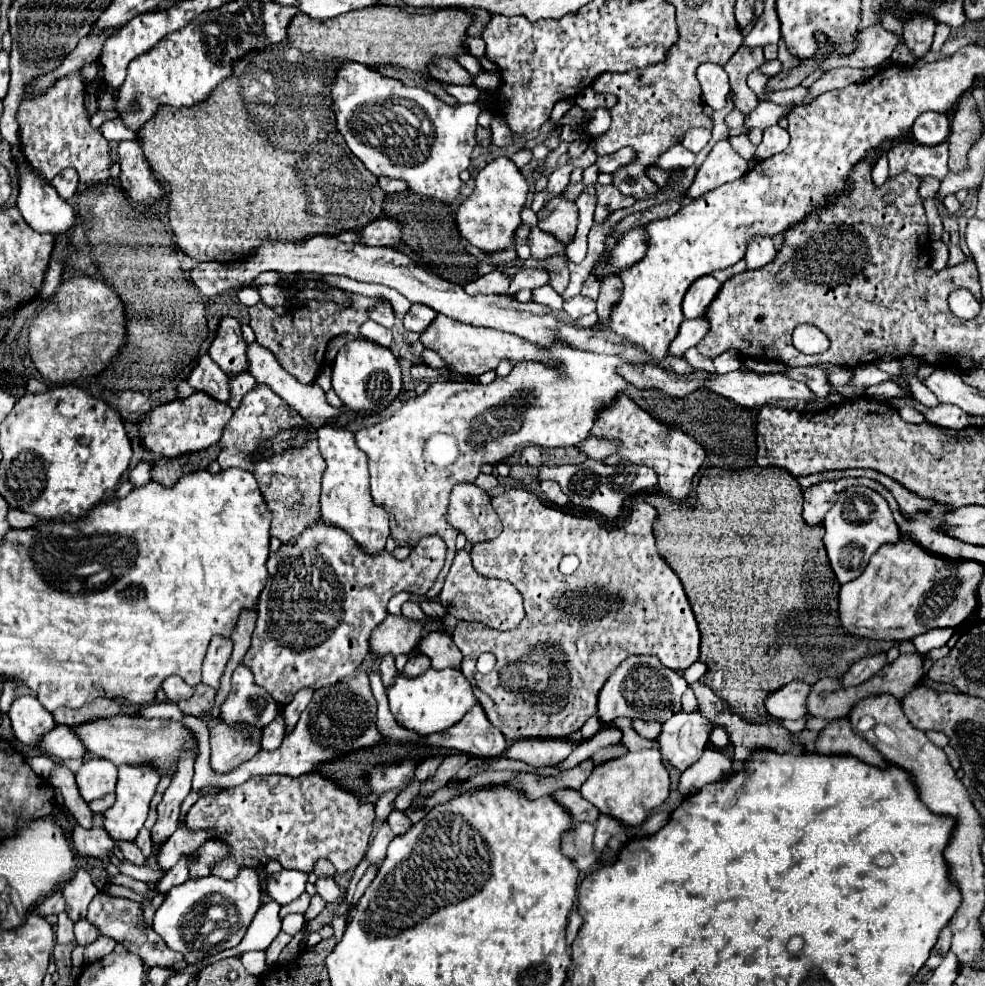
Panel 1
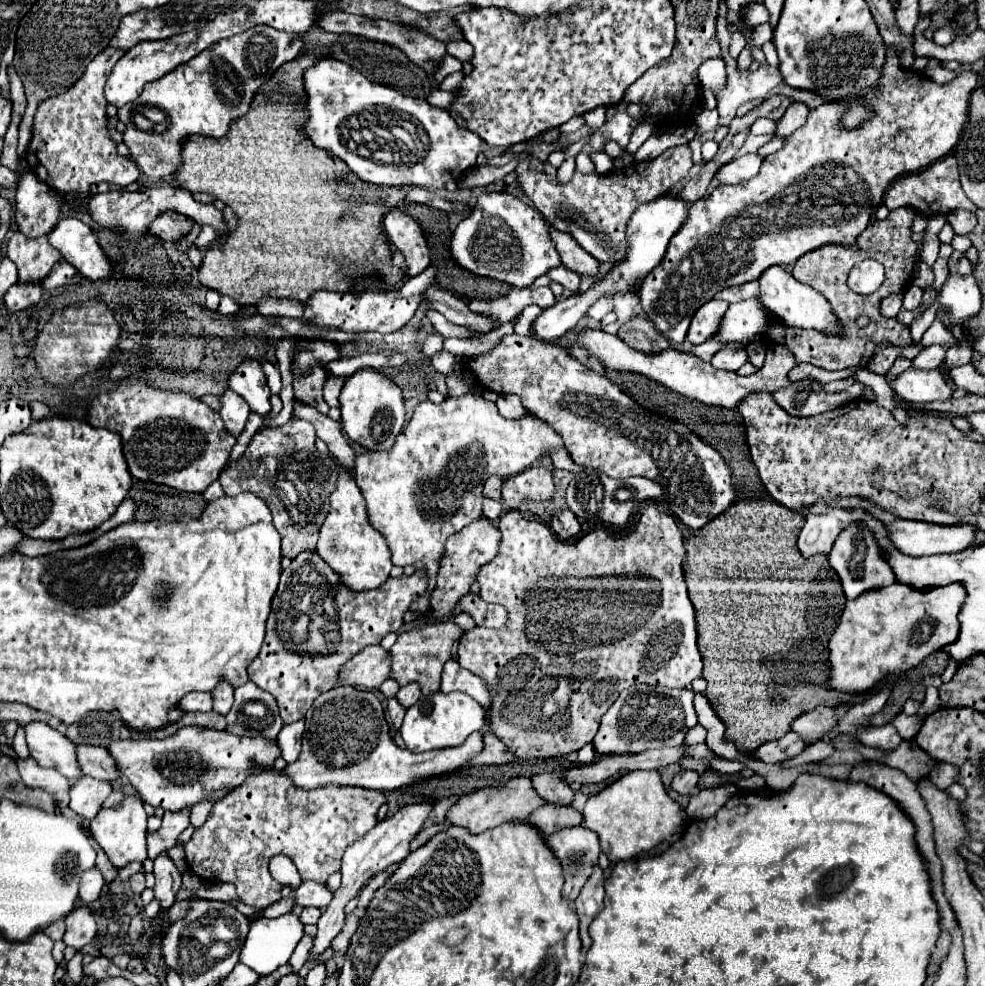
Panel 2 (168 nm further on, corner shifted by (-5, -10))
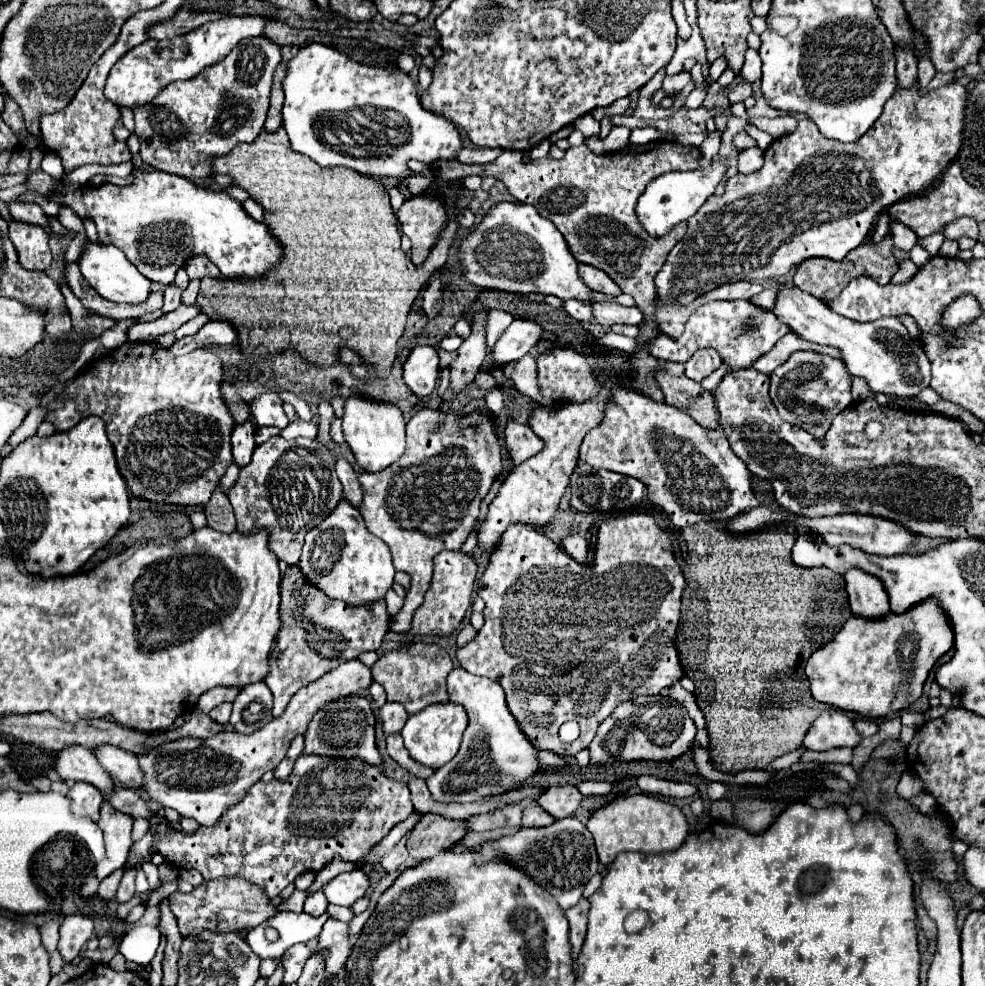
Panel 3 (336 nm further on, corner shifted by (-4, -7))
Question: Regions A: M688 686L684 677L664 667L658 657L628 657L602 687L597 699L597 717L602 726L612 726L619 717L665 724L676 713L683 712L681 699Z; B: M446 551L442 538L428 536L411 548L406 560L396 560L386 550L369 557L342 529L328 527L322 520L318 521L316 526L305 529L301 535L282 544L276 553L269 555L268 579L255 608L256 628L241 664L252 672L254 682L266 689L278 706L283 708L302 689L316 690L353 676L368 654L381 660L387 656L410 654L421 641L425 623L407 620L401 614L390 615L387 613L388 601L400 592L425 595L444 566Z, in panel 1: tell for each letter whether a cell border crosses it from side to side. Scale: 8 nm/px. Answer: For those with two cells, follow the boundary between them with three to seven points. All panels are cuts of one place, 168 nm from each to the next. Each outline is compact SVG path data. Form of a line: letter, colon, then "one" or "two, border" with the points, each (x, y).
A: one
B: two, border (388, 613), (369, 635), (369, 653)

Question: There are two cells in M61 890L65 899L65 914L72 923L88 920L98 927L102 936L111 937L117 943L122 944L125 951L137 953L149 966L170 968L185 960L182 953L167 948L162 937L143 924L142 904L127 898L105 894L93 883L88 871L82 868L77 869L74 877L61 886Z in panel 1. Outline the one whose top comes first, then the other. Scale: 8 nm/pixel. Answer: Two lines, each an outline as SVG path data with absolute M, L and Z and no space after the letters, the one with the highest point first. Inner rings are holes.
M82 868L75 871L74 877L61 886L61 890L65 899L65 914L72 923L85 920L92 899L101 891L88 871Z
M102 890L98 892L90 906L85 920L96 925L102 936L111 937L117 943L124 946L125 951L137 953L149 966L159 966L170 968L173 965L182 963L185 959L182 953L175 952L167 948L166 943L158 933L155 933L150 927L143 924L143 908L142 904L123 897L115 897L105 894Z

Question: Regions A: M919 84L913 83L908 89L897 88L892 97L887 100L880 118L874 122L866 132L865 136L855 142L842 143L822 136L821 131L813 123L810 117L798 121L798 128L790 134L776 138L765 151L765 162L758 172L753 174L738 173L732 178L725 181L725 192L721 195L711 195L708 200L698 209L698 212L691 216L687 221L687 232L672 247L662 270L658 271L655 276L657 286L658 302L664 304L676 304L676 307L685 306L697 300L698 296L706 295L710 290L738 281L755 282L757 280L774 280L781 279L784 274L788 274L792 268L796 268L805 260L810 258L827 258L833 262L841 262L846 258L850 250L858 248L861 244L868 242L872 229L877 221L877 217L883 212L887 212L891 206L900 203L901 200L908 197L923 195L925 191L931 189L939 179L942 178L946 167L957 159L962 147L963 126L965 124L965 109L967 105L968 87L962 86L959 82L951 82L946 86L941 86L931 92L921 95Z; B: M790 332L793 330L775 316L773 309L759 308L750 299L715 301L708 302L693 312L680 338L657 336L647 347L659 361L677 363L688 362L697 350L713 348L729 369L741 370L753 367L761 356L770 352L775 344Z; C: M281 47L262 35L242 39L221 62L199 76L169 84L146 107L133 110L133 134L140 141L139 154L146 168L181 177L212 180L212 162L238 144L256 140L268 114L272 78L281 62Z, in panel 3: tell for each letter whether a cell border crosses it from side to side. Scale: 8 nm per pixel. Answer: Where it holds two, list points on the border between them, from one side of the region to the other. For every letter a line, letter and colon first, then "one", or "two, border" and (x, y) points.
A: one
B: one
C: one

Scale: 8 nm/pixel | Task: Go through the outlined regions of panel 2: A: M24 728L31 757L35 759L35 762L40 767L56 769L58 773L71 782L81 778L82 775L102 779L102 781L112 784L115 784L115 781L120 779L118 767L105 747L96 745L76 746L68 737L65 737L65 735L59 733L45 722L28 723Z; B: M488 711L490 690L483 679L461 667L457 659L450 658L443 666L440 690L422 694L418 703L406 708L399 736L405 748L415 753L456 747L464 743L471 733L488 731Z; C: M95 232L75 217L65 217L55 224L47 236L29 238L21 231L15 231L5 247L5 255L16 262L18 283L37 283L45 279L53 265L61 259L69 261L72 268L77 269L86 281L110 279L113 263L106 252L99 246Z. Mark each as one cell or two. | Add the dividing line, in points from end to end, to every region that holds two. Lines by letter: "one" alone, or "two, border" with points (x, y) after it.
A: two, border (76, 746), (76, 760), (78, 769), (82, 774)
B: two, border (440, 690), (444, 692), (456, 690), (468, 694), (482, 707), (486, 720)
C: two, border (46, 236), (45, 238), (61, 255)

